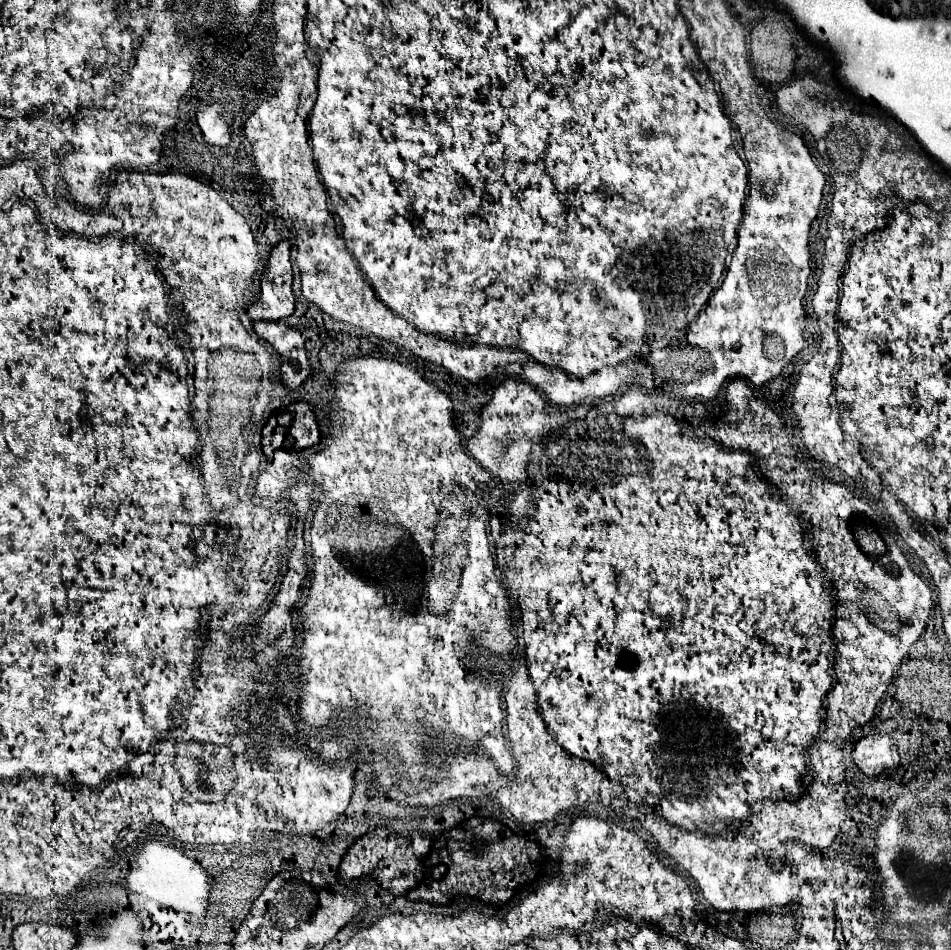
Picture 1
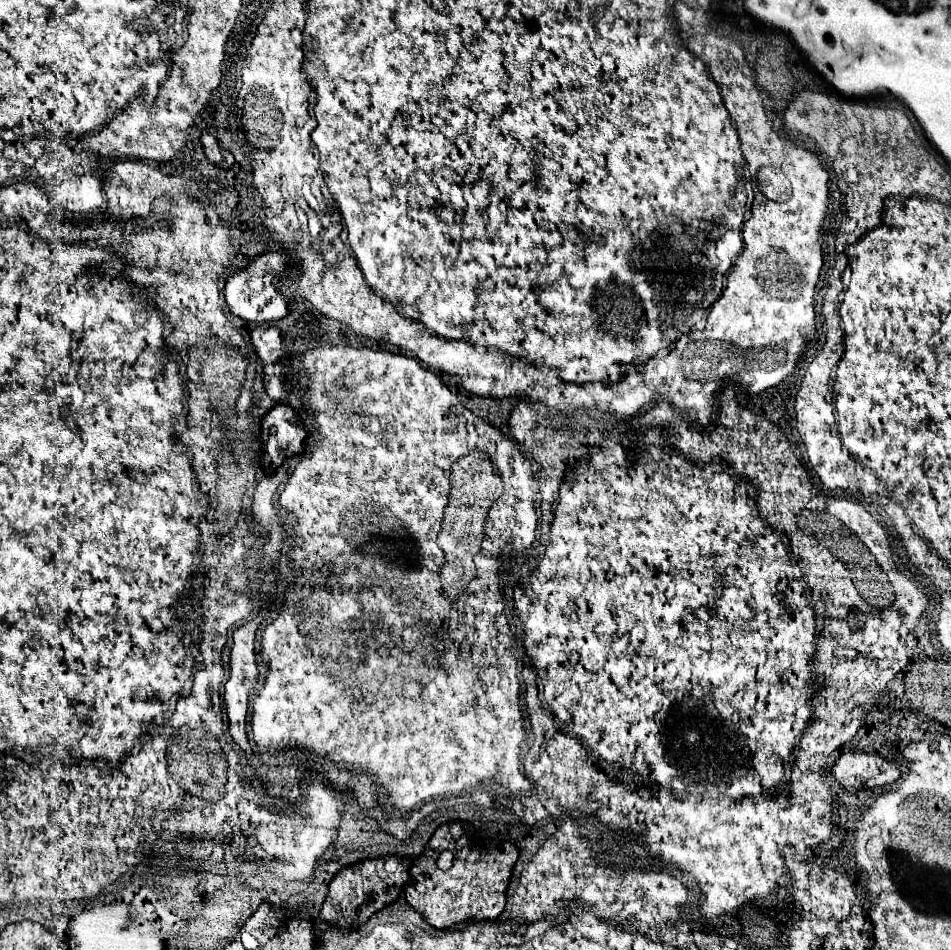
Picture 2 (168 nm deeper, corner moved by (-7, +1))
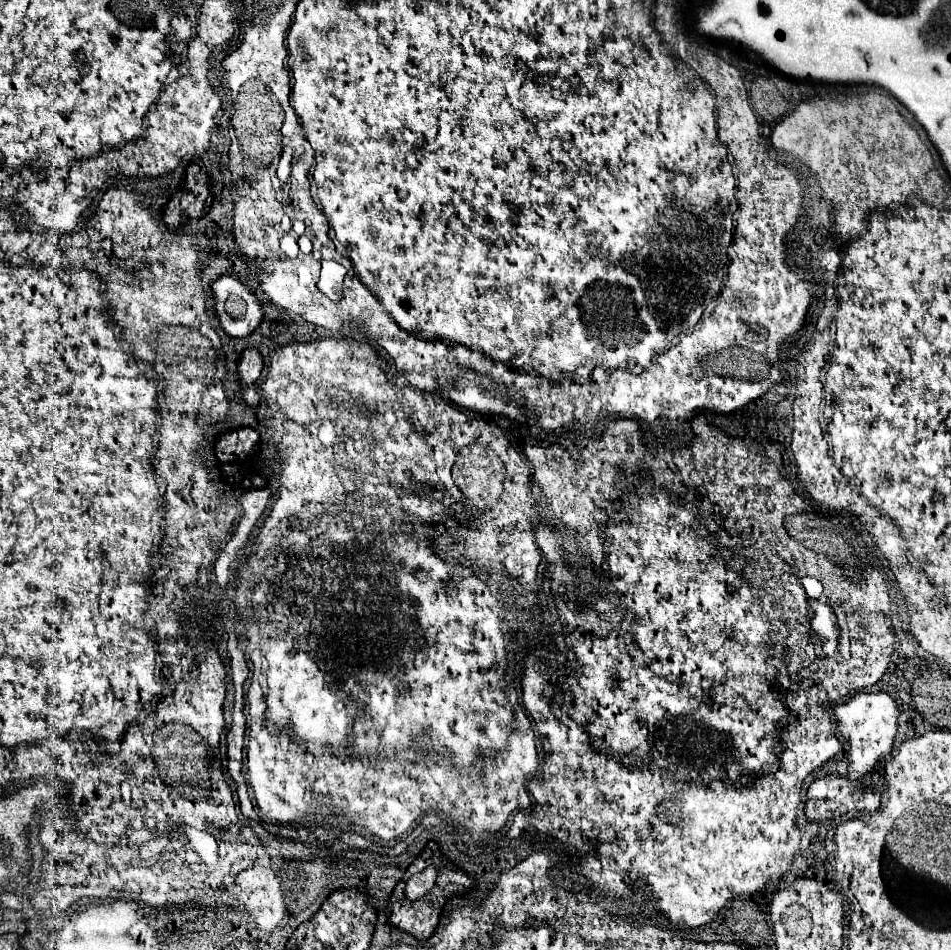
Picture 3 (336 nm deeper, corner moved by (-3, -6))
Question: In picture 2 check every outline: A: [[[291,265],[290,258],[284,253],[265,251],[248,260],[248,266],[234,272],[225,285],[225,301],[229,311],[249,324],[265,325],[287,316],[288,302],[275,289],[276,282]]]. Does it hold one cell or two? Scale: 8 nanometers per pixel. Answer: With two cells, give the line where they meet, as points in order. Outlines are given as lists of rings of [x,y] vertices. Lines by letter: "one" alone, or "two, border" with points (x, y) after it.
A: one

